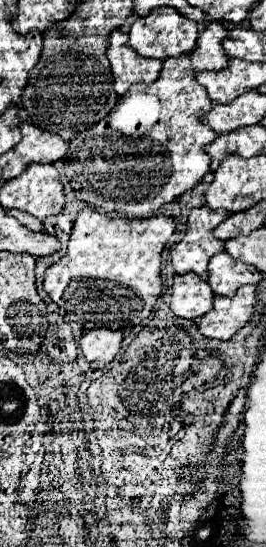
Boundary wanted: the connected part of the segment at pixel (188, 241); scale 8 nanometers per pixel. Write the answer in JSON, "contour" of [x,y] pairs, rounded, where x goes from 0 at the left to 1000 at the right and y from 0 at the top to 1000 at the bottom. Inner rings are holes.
{"contour":[[[789,378],[722,382],[707,400],[707,422],[692,437],[639,459],[639,473],[669,503],[744,499],[767,514],[782,510],[782,477],[797,466],[842,459],[842,441],[805,433],[805,419],[865,389],[842,382],[805,386]]]}

